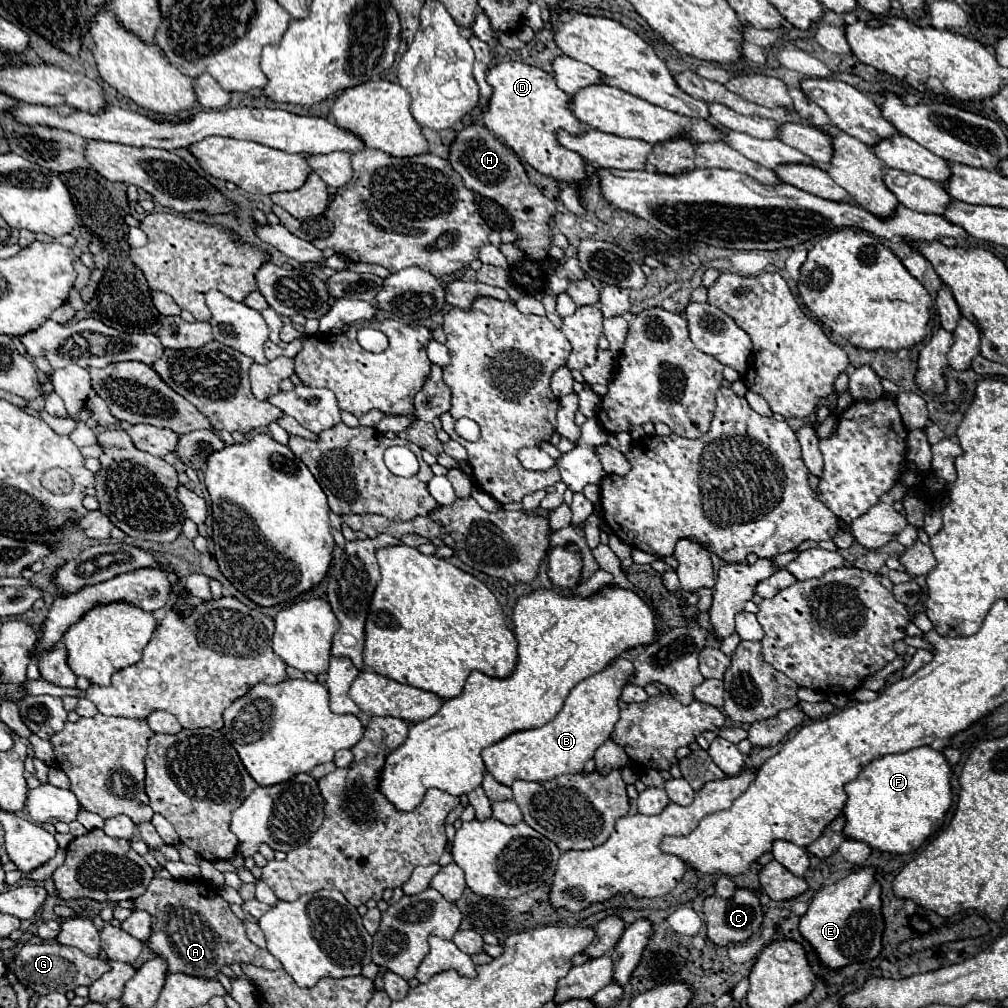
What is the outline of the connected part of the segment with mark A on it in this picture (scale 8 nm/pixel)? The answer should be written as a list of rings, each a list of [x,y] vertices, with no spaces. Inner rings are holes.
[[[155,876],[147,892],[139,898],[125,900],[119,906],[145,910],[153,916],[149,946],[155,954],[167,960],[169,972],[185,972],[201,978],[215,978],[223,964],[251,962],[261,968],[281,968],[267,950],[255,946],[245,936],[243,922],[229,910],[229,904],[219,896],[219,890],[207,880],[165,880]]]

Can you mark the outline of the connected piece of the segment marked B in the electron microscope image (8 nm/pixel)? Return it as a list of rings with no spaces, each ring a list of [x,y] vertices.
[[[615,658],[601,672],[581,680],[569,692],[561,712],[541,728],[519,730],[499,740],[497,744],[485,748],[481,758],[485,770],[495,776],[505,786],[511,786],[513,780],[553,780],[561,774],[575,774],[583,770],[583,764],[593,758],[595,750],[611,736],[615,722],[619,720],[619,698],[621,688],[629,684],[629,678],[635,674],[635,666],[627,658]]]

